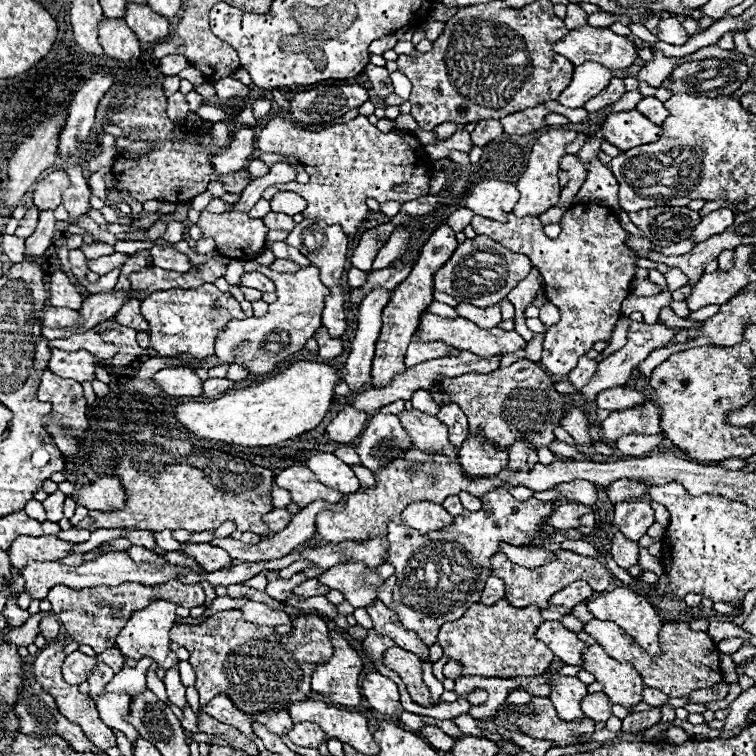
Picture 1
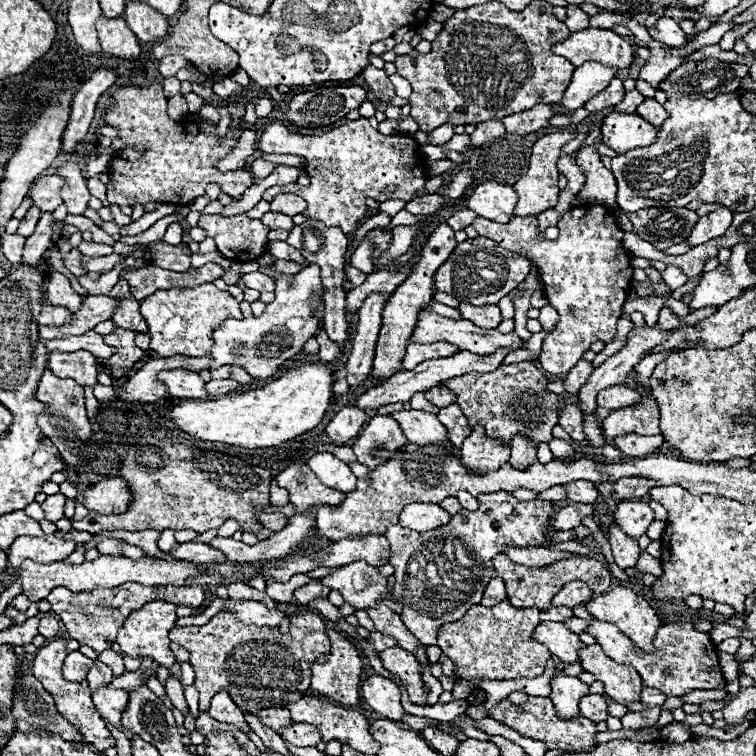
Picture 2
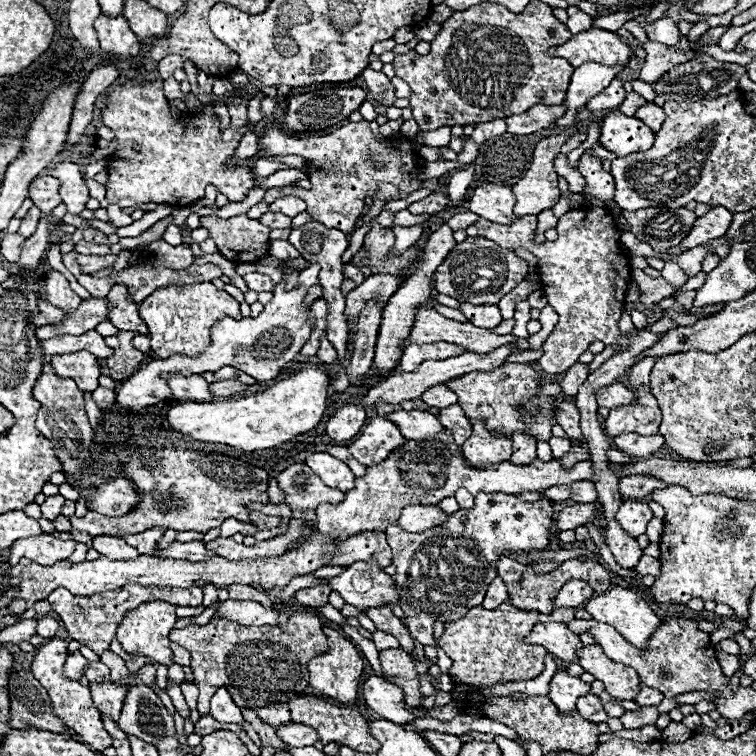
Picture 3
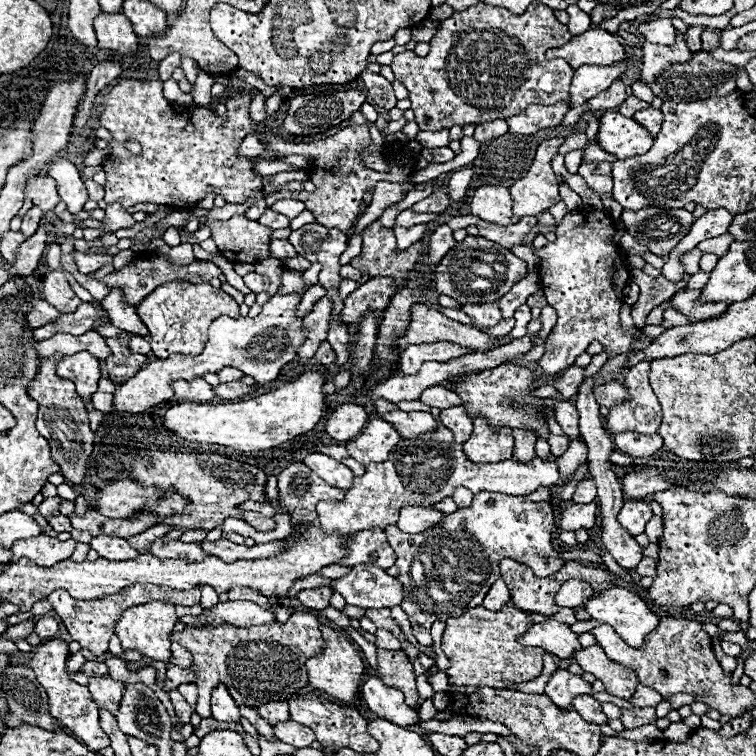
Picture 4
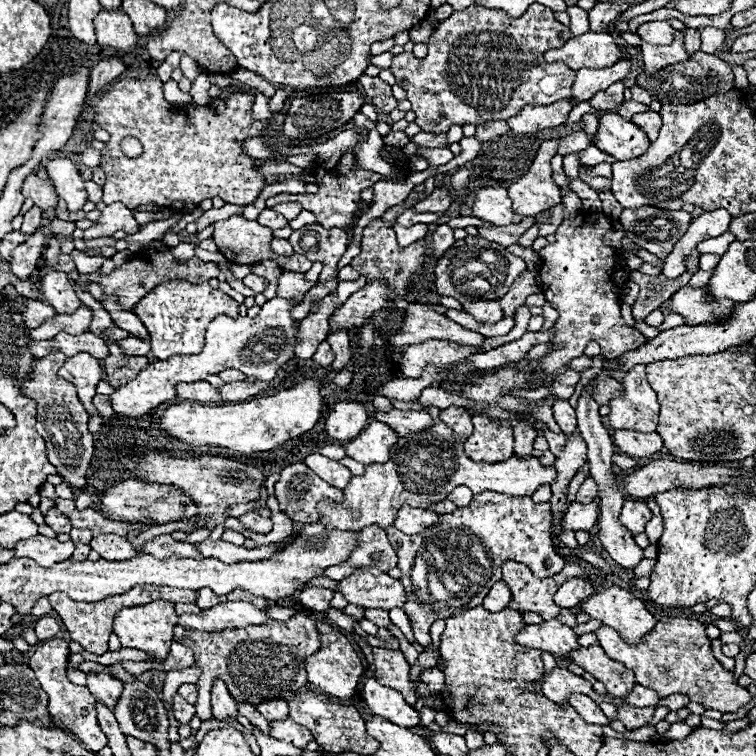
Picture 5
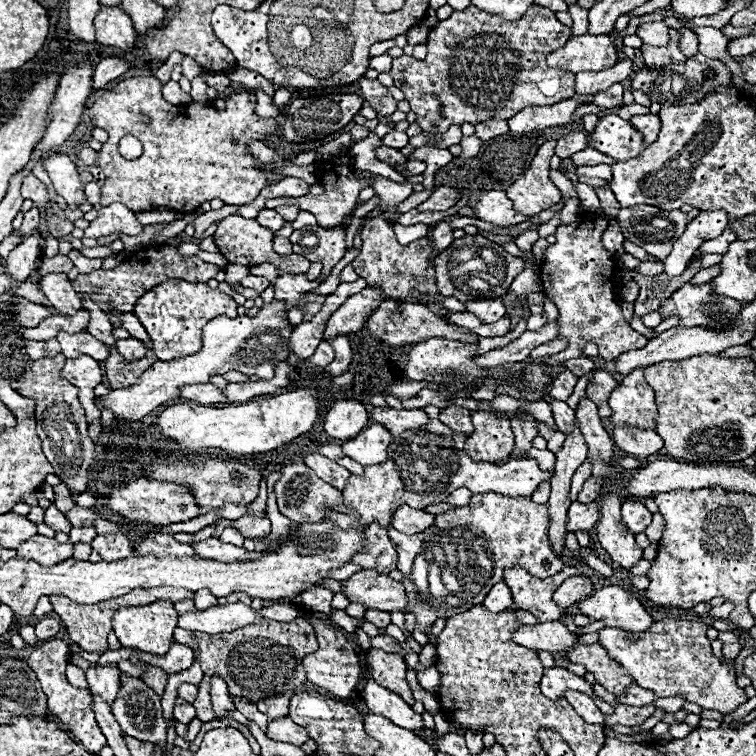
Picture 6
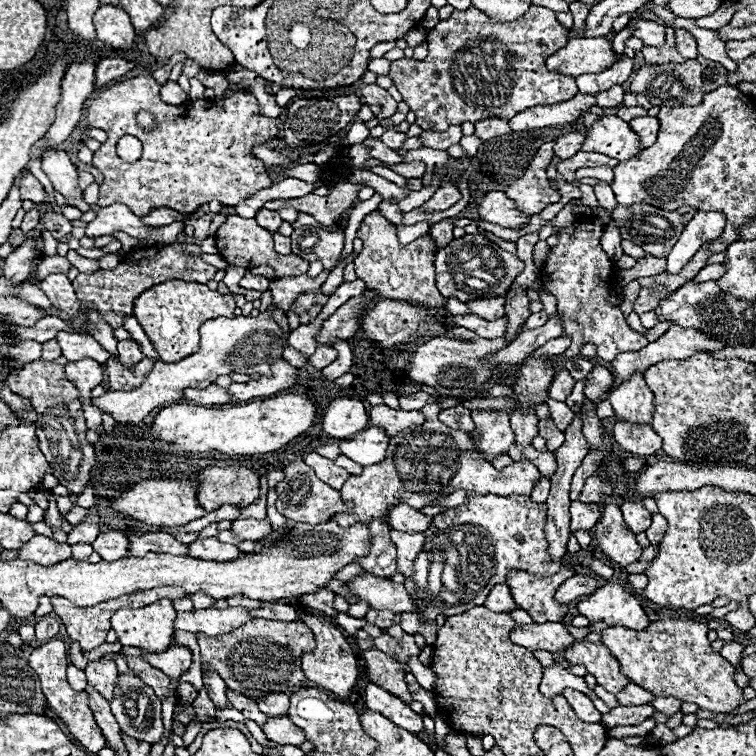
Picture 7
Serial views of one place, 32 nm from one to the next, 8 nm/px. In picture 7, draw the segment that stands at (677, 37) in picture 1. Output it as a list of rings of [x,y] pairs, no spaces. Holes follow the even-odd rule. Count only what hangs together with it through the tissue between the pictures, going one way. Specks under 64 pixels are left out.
[[[640,20],[634,26],[634,36],[640,38],[646,46],[664,46],[666,26],[656,24],[656,22],[644,22],[644,20]]]

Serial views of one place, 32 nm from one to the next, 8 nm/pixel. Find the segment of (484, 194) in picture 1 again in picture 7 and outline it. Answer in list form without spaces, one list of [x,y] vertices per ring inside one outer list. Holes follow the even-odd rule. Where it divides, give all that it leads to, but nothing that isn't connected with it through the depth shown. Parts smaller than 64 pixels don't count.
[[[486,192],[482,202],[478,204],[478,214],[484,222],[498,224],[502,228],[520,228],[530,222],[530,216],[524,216],[516,206],[514,200],[506,198],[504,192]]]

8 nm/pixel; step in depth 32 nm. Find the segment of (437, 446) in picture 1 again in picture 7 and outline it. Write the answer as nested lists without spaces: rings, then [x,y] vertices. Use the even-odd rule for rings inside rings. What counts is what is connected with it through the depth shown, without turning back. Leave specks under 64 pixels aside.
[[[374,406],[370,410],[370,424],[372,426],[380,426],[386,430],[388,436],[398,436],[404,428],[412,428],[412,426],[420,426],[424,424],[424,414],[420,410],[392,410],[388,406]]]

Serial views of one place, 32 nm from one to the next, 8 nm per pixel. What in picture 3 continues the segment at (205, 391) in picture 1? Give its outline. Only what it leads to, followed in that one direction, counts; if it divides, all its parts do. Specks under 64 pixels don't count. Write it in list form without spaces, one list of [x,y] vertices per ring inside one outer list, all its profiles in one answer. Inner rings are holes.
[[[222,380],[222,382],[212,382],[210,390],[212,390],[212,396],[232,398],[232,396],[240,396],[242,392],[246,392],[246,384],[238,380]]]

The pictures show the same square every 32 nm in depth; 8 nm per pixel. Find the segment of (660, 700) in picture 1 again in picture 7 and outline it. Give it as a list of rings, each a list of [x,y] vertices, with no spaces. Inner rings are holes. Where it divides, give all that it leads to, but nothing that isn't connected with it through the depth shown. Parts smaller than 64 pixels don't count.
[[[632,682],[628,684],[628,688],[624,688],[624,692],[618,692],[616,698],[622,706],[644,706],[654,700],[652,692],[644,692],[644,688],[640,688]]]

